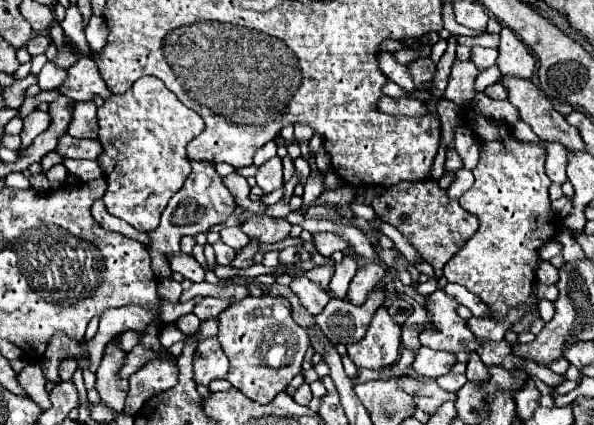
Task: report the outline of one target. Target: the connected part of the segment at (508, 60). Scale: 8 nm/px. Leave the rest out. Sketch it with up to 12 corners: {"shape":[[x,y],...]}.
{"shape":[[508,27],[500,31],[502,75],[530,79],[536,59]]}

